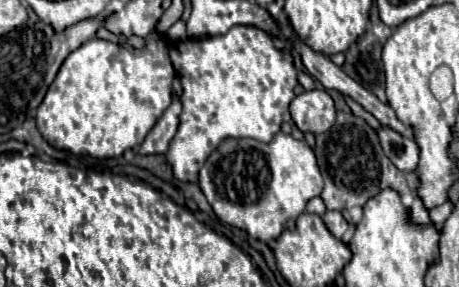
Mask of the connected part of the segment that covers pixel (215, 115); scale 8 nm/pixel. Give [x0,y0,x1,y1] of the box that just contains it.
[168,27,298,181]

